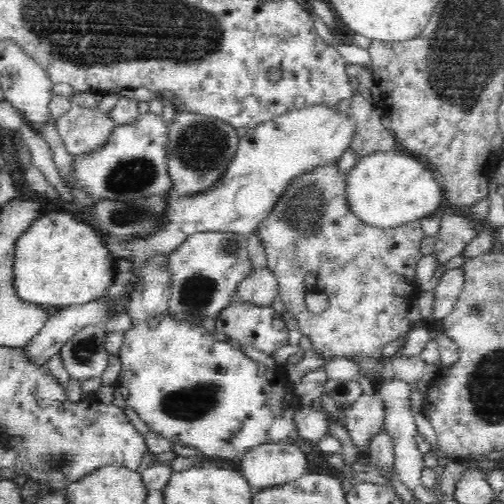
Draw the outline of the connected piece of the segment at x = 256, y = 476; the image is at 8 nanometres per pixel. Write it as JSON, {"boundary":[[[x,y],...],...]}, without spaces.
{"boundary":[[[293,442],[253,446],[241,456],[240,472],[254,491],[278,487],[308,470],[306,455]]]}

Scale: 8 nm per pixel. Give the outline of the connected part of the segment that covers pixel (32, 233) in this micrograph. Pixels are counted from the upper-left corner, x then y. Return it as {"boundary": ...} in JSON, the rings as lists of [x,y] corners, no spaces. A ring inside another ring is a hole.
{"boundary":[[[71,212],[46,214],[18,240],[15,282],[18,297],[46,305],[55,311],[72,304],[84,304],[106,296],[115,282],[117,263],[100,231],[71,216]]]}

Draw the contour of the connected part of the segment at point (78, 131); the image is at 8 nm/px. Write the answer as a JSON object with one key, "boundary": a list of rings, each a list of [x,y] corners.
{"boundary":[[[77,105],[62,113],[55,122],[58,136],[72,160],[104,148],[115,126],[109,114],[98,107]]]}

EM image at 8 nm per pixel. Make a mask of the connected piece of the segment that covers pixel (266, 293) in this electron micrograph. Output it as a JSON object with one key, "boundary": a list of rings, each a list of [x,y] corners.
{"boundary":[[[268,268],[252,271],[248,278],[238,282],[231,304],[244,302],[254,306],[270,307],[277,297],[278,283]]]}

